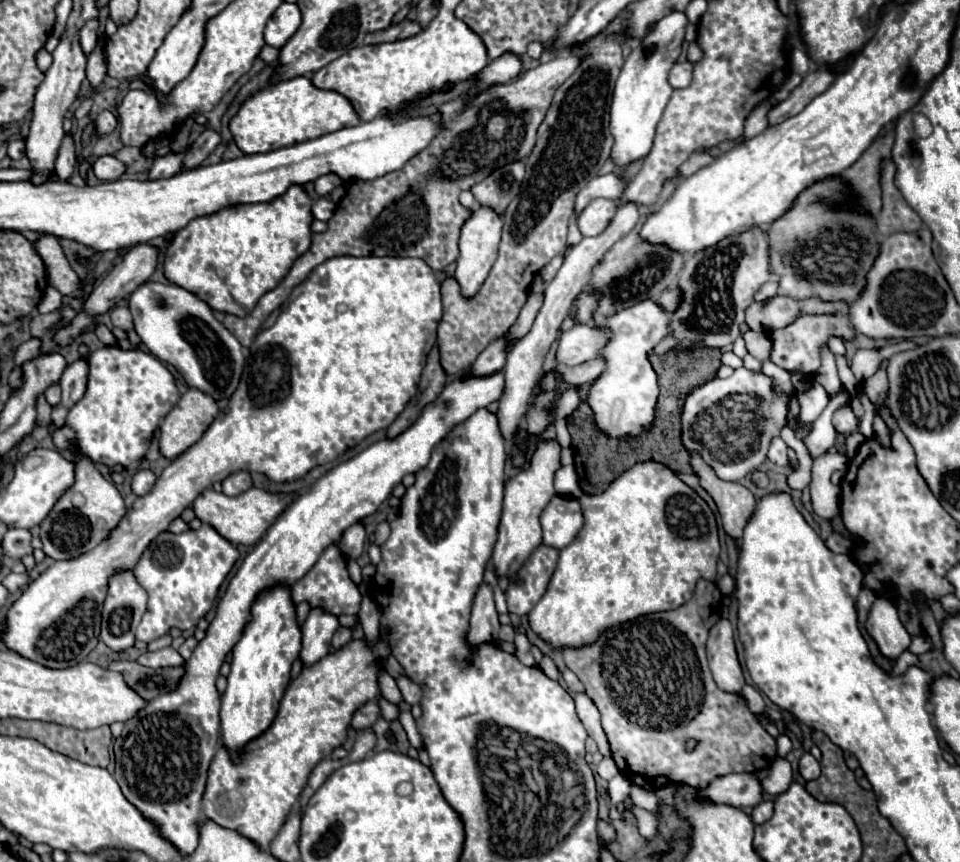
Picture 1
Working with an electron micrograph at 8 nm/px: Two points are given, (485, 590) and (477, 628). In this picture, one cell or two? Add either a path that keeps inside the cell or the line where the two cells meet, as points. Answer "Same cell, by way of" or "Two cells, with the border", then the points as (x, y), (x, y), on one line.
Same cell, by way of (476, 627)

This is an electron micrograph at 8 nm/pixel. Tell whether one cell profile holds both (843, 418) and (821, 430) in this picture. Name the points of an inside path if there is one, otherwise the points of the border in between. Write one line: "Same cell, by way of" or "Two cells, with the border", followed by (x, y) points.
Two cells, with the border (837, 433), (832, 423), (832, 417), (834, 416), (834, 413), (840, 408), (840, 405), (850, 404)

